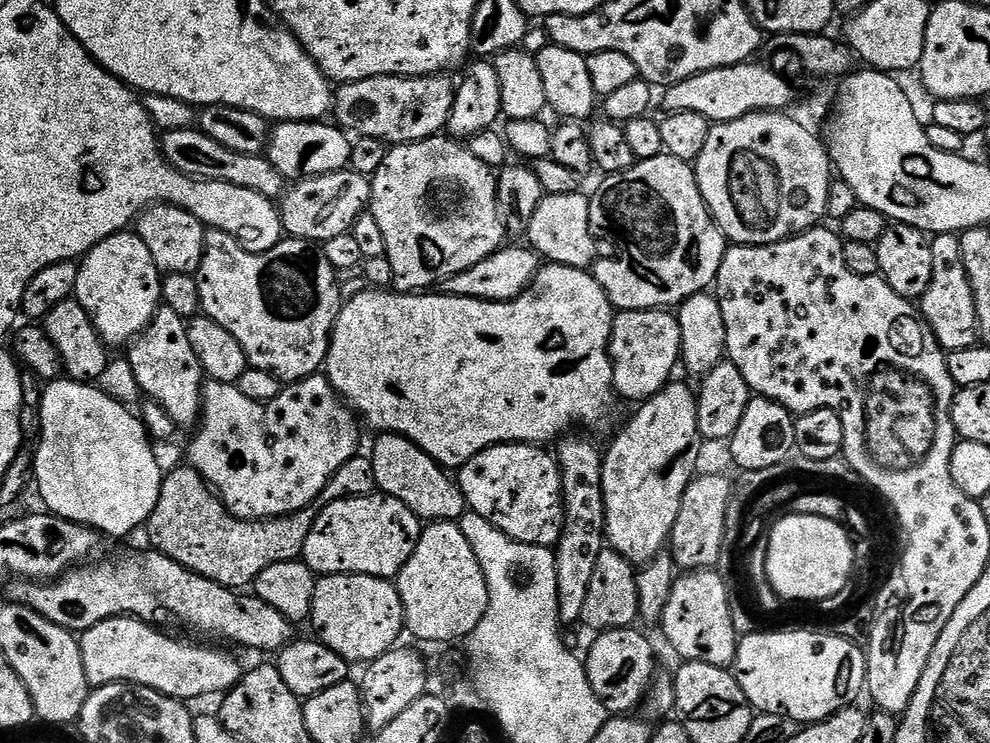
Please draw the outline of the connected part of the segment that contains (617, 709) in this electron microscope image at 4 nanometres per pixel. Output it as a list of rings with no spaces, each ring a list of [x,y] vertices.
[[[639,627],[606,630],[595,637],[596,641],[588,648],[584,669],[594,686],[594,694],[603,702],[609,713],[632,714],[636,707],[645,703],[648,689],[657,675],[656,652],[652,644],[639,632]]]

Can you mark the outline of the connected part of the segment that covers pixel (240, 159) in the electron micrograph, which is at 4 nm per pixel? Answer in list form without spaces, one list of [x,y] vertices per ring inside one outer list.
[[[187,128],[163,133],[162,151],[164,157],[173,168],[178,169],[184,176],[194,176],[197,180],[220,180],[224,184],[242,186],[246,190],[254,190],[259,196],[276,202],[286,191],[286,181],[278,170],[268,161],[267,155],[242,154],[238,150],[230,150],[214,138],[199,130]]]

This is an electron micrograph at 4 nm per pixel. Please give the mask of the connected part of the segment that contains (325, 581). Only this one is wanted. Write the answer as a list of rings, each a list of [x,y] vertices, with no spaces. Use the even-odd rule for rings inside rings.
[[[320,576],[314,590],[310,624],[316,627],[320,643],[334,650],[334,654],[353,665],[367,666],[397,647],[396,639],[405,631],[402,598],[395,583],[380,576]]]

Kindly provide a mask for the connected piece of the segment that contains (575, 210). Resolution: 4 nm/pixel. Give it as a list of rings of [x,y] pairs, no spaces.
[[[583,191],[566,194],[543,195],[537,209],[528,221],[527,243],[537,256],[549,264],[561,264],[571,268],[591,269],[598,259],[597,237],[592,234],[589,197]]]

